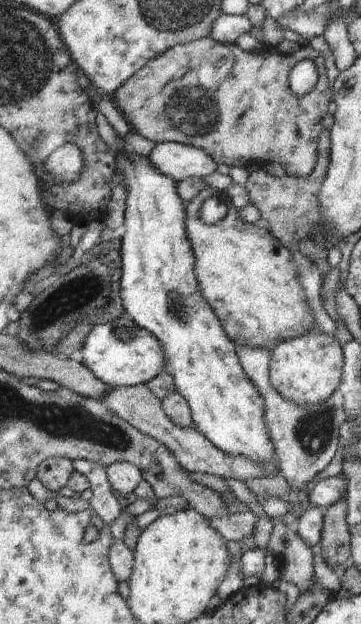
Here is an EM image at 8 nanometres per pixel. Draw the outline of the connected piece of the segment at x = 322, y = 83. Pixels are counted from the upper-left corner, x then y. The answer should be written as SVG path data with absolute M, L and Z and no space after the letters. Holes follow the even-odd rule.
M205 37L185 44L175 45L171 50L151 59L143 69L127 80L112 96L113 103L121 111L124 119L132 127L132 132L153 141L155 144L164 142L178 142L189 147L197 147L207 157L211 157L217 164L227 166L241 166L251 170L268 162L281 164L287 175L301 177L311 174L317 162L317 143L323 131L322 119L328 112L328 105L332 101L332 90L327 77L325 57L310 45L301 46L294 53L281 53L269 49L262 44L255 51L248 52L240 49L236 44L231 47L235 65L231 69L228 79L216 88L205 87L200 84L197 69L203 63L205 53L217 43ZM301 61L311 61L317 69L317 85L315 89L305 95L297 97L289 86L289 75L293 67ZM161 93L161 103L145 103L149 97Z

